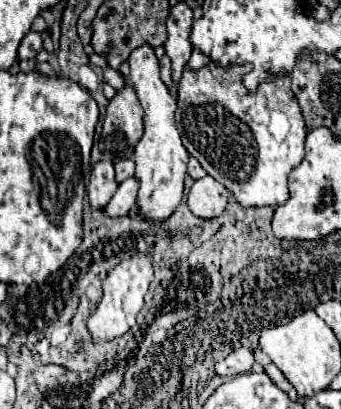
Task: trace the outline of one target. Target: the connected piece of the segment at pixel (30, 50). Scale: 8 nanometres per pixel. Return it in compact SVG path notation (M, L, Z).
M30 31L18 47L18 59L34 59L40 51L42 51L42 35Z

